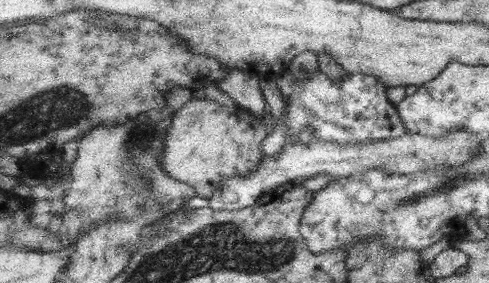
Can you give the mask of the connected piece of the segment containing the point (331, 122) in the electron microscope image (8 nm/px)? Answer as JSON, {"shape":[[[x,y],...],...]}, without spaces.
{"shape":[[[286,69],[276,81],[287,102],[286,126],[274,124],[274,130],[261,144],[266,156],[275,156],[283,151],[289,136],[300,136],[310,125],[314,136],[338,144],[360,144],[371,140],[398,138],[406,133],[406,124],[402,121],[397,105],[389,99],[387,86],[375,76],[362,73],[348,73],[342,80],[330,80],[321,70],[311,76],[312,79],[299,81]]]}

